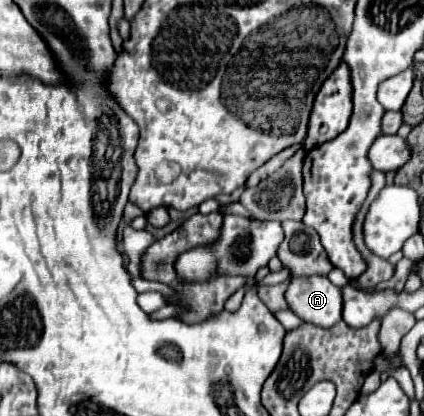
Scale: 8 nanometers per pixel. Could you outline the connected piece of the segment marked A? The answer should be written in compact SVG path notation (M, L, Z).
M327 276L291 278L287 286L287 304L303 320L329 328L341 320L341 288L333 286Z

